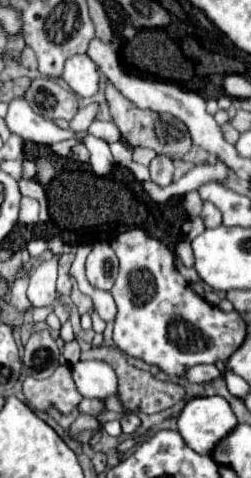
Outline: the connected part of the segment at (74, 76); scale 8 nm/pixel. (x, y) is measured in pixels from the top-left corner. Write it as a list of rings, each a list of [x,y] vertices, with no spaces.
[[[76,54],[66,60],[62,80],[84,98],[94,96],[100,90],[100,74],[86,54]]]

